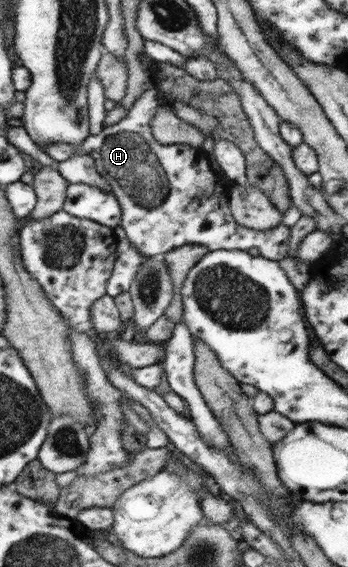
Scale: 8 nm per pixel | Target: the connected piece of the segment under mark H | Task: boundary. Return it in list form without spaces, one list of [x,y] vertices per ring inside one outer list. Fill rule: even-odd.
[[[151,87],[148,91],[141,90],[137,92],[127,115],[118,124],[107,126],[98,135],[87,138],[86,142],[81,145],[81,149],[58,142],[49,143],[43,147],[43,151],[59,164],[67,160],[76,150],[84,150],[94,158],[98,173],[110,184],[111,191],[119,201],[121,226],[131,246],[142,255],[151,258],[186,244],[200,244],[209,247],[209,251],[240,250],[247,252],[248,249],[256,247],[261,257],[266,257],[271,261],[280,262],[287,257],[290,249],[290,228],[280,223],[275,228],[258,231],[236,223],[229,208],[229,196],[224,191],[218,179],[219,175],[211,167],[208,154],[203,149],[188,144],[158,143],[152,134],[150,120],[156,116],[156,111],[161,106],[160,103],[162,101],[160,101],[156,87]]]

